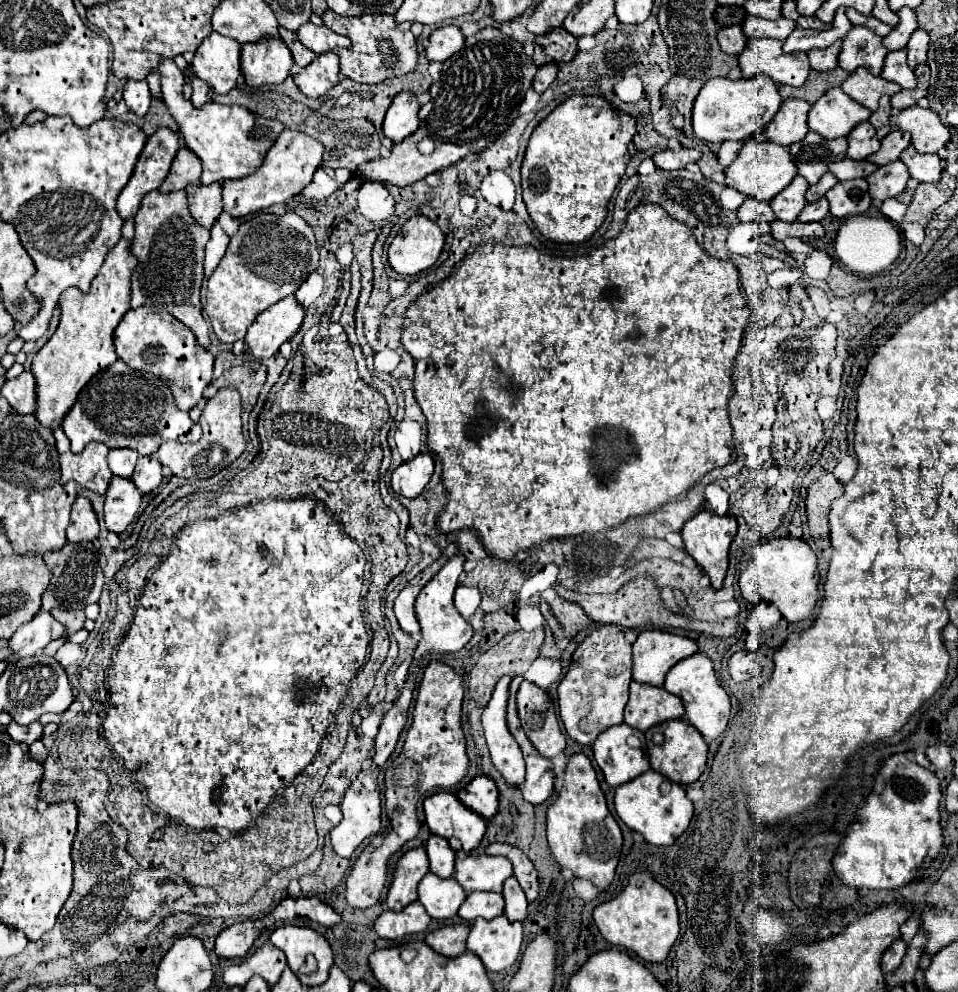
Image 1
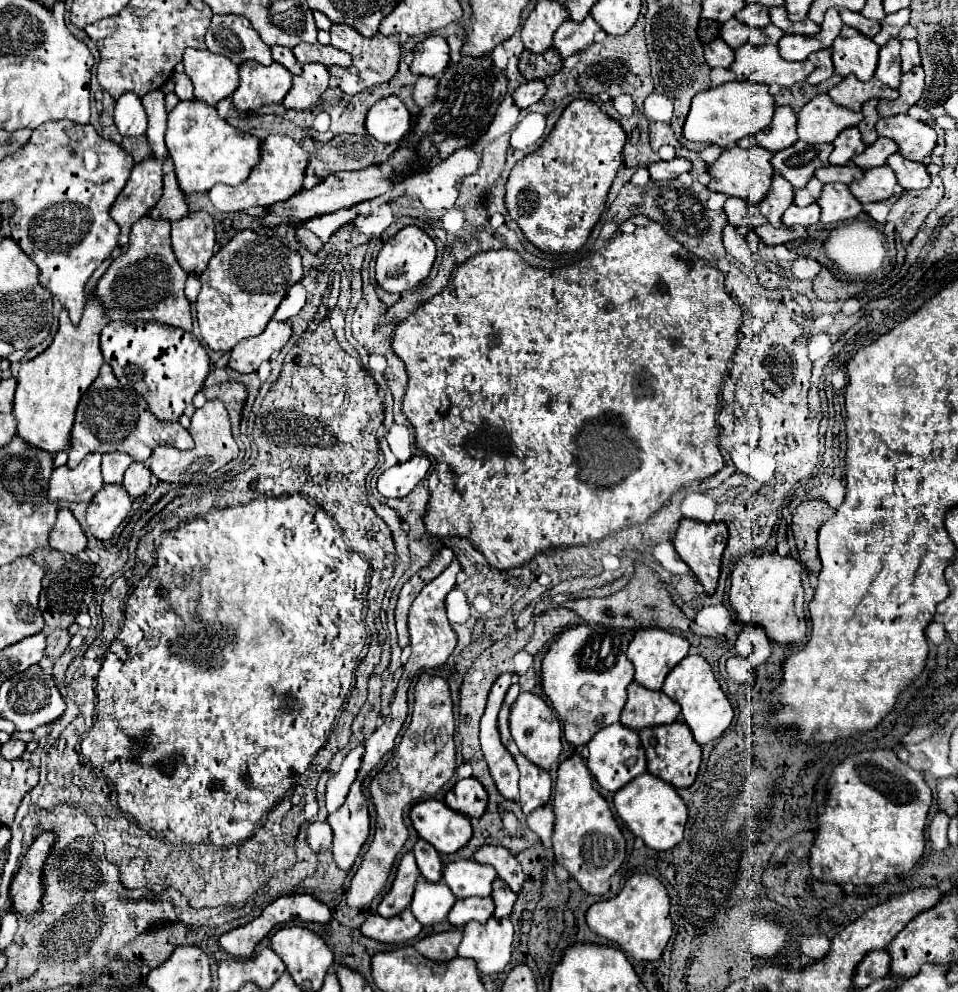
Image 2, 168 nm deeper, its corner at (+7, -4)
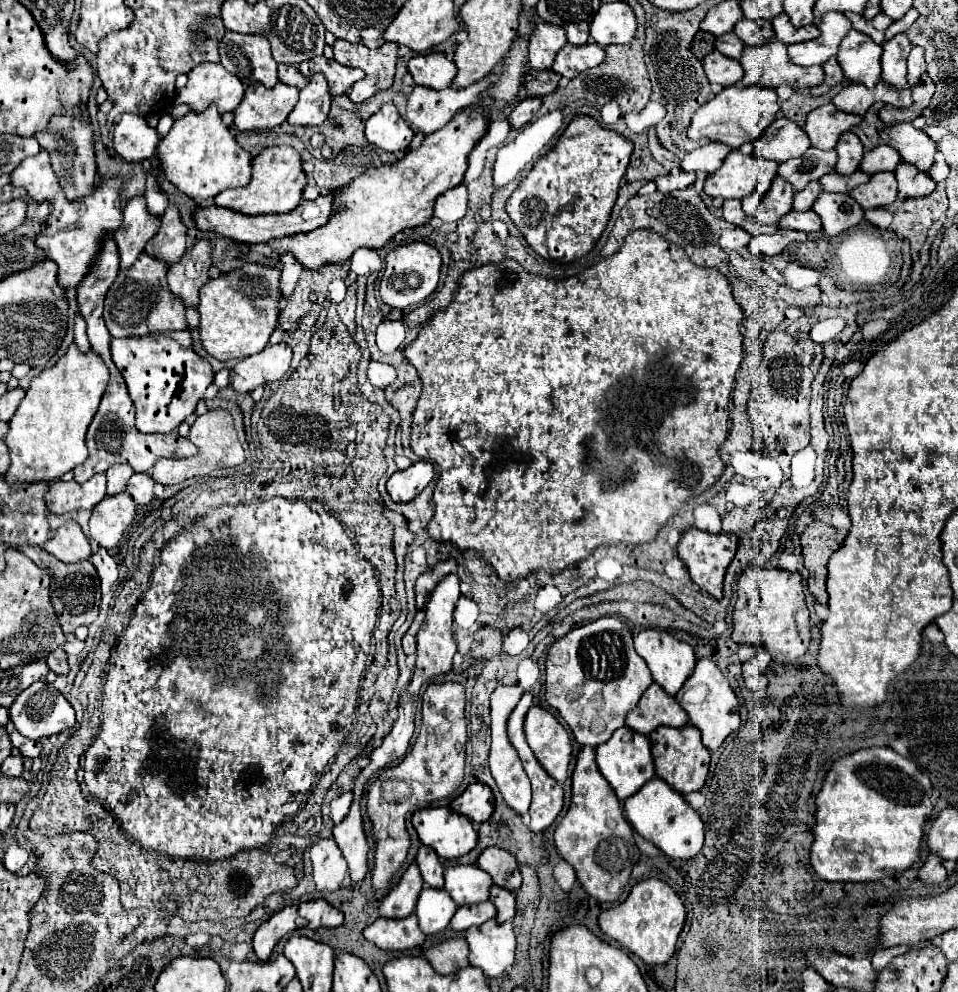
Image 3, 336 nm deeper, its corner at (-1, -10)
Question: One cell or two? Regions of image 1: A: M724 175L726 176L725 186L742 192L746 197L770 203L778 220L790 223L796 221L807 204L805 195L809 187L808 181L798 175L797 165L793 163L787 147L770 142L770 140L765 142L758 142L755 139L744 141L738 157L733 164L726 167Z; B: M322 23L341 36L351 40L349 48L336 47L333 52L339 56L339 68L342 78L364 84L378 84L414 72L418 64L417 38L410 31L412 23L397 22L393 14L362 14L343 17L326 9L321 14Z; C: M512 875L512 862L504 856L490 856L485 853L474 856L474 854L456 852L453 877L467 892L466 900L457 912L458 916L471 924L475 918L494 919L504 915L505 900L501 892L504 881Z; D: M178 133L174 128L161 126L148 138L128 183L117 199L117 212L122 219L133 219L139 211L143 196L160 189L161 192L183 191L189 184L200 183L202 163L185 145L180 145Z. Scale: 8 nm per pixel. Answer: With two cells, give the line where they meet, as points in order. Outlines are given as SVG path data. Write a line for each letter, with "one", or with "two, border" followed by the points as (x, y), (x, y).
A: two, border (797, 174), (784, 187), (770, 202)
B: one
C: two, border (467, 893), (476, 890), (490, 890), (500, 893)
D: two, border (181, 146), (171, 159), (169, 170), (159, 186), (160, 188)

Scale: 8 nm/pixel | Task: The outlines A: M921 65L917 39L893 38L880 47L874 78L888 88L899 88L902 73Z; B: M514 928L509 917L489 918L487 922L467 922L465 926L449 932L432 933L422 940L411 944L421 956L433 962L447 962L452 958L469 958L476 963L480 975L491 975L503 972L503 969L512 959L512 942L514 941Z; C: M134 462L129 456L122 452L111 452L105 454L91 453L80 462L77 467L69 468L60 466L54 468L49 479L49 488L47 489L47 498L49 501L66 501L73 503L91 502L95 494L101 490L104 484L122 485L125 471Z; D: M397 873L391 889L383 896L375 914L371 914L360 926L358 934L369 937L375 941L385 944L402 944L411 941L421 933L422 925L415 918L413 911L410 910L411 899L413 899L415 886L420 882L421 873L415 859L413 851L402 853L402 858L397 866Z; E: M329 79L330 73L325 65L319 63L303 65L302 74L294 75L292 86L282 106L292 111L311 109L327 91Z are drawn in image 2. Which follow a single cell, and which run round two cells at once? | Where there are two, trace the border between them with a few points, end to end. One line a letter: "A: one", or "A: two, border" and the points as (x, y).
A: two, border (900, 40), (899, 56), (901, 60), (900, 70), (902, 72)
B: two, border (461, 928), (461, 939), (457, 947), (458, 956)
C: two, border (102, 454), (100, 473), (104, 483)
D: two, border (409, 907), (405, 907), (391, 917), (385, 917), (377, 913)
E: one

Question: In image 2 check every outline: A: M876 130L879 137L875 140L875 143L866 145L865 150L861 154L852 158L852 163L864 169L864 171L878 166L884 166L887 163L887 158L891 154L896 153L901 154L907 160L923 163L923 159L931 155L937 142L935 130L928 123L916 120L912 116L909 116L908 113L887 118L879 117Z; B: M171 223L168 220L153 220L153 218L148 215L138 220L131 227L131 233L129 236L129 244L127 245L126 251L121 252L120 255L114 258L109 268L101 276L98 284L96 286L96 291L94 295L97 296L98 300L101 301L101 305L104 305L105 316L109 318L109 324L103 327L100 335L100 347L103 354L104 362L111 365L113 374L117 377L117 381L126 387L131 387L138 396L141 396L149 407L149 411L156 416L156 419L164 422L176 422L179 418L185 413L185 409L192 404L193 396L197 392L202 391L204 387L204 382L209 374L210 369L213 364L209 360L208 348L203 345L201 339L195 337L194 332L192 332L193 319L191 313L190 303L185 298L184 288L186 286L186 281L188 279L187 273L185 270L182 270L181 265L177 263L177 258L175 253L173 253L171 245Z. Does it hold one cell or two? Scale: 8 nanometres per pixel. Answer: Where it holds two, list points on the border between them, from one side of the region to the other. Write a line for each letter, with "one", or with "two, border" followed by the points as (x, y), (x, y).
A: two, border (879, 137), (884, 136), (892, 139), (896, 143), (898, 152)
B: two, border (109, 321), (157, 321), (191, 332)

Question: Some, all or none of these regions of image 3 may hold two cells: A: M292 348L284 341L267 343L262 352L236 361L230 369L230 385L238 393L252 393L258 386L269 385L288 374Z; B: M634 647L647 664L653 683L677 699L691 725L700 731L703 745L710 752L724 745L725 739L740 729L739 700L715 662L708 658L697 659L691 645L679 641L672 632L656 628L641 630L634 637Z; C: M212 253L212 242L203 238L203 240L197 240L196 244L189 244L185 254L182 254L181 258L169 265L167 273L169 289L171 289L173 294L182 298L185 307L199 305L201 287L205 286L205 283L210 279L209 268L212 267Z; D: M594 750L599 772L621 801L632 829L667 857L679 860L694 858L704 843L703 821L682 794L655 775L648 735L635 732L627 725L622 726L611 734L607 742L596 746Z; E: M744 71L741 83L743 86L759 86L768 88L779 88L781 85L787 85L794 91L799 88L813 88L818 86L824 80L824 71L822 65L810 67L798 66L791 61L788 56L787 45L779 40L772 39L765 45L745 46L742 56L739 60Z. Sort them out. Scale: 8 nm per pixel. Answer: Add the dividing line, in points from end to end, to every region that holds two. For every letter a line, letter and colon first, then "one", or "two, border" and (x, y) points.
A: one
B: two, border (697, 659), (691, 673), (674, 696)
C: one
D: two, border (656, 775), (638, 789), (621, 802)
E: one

